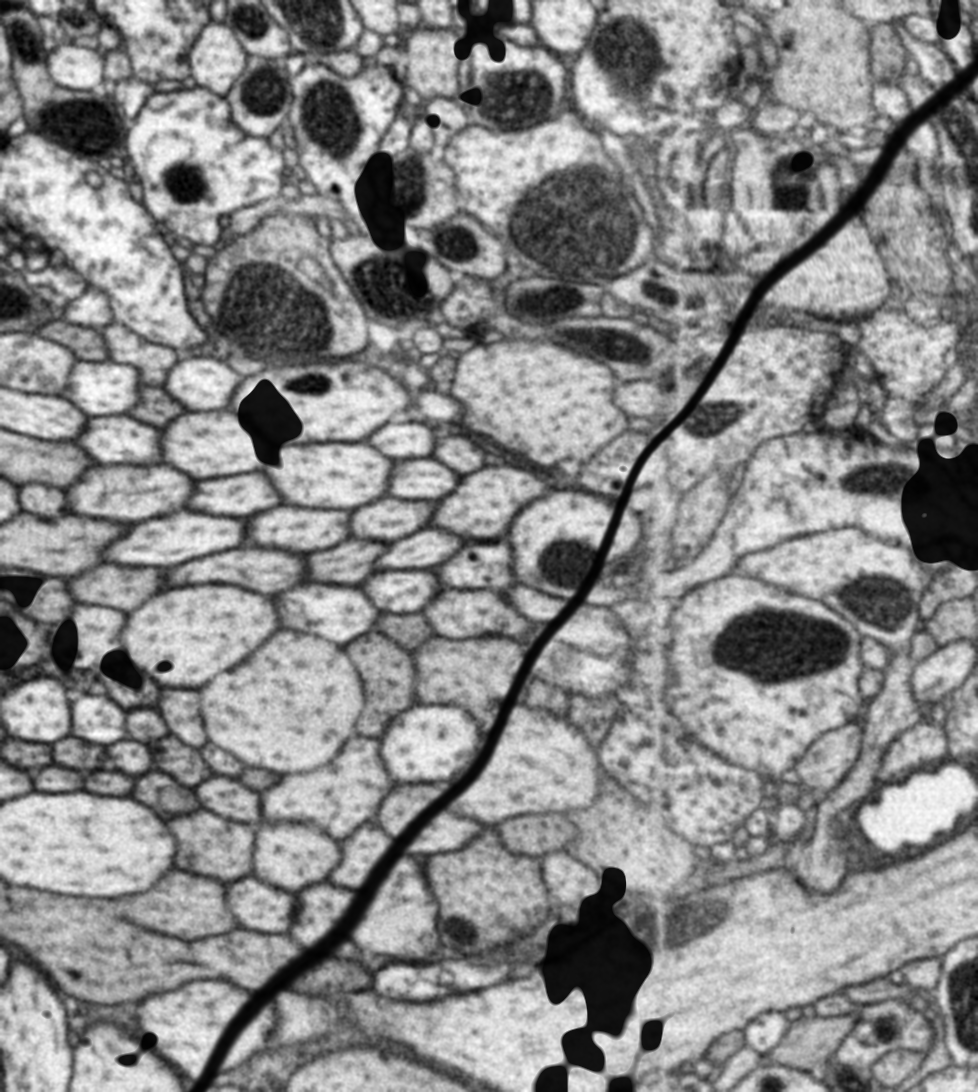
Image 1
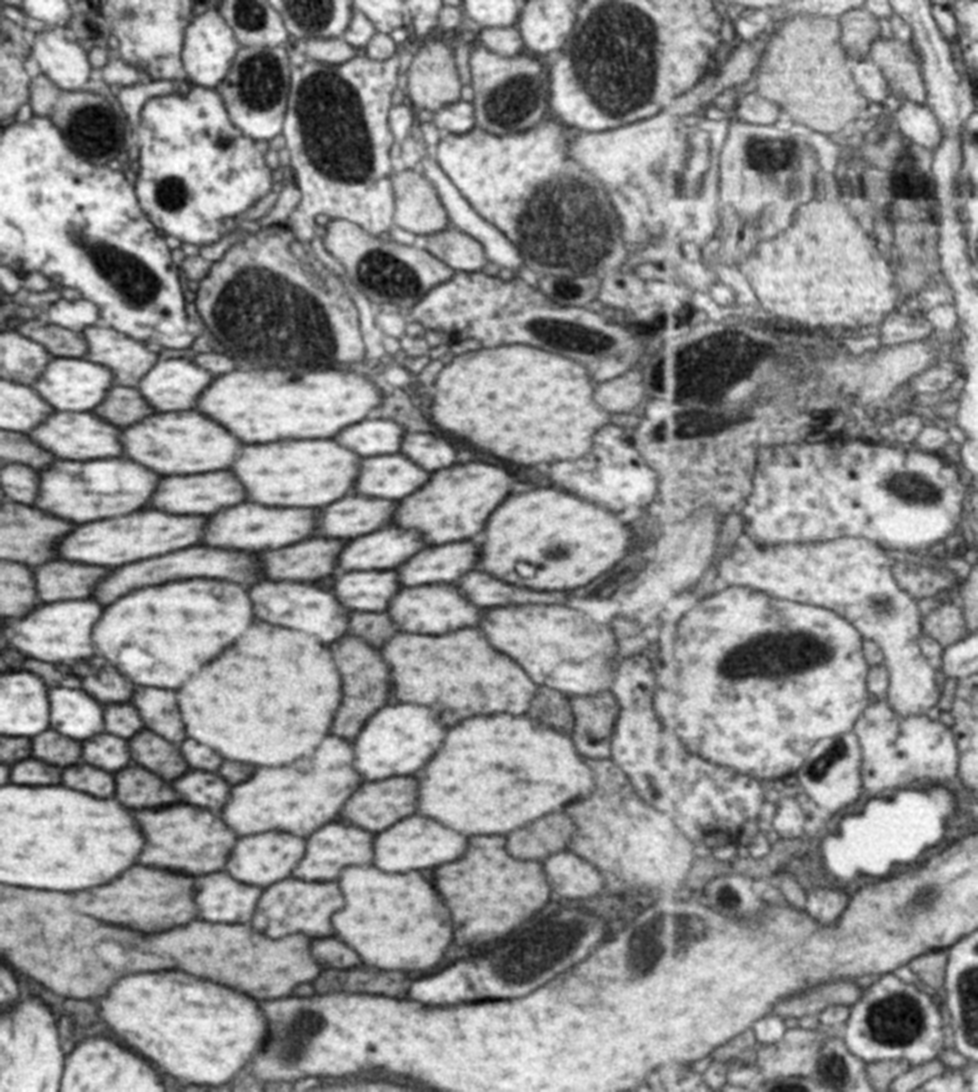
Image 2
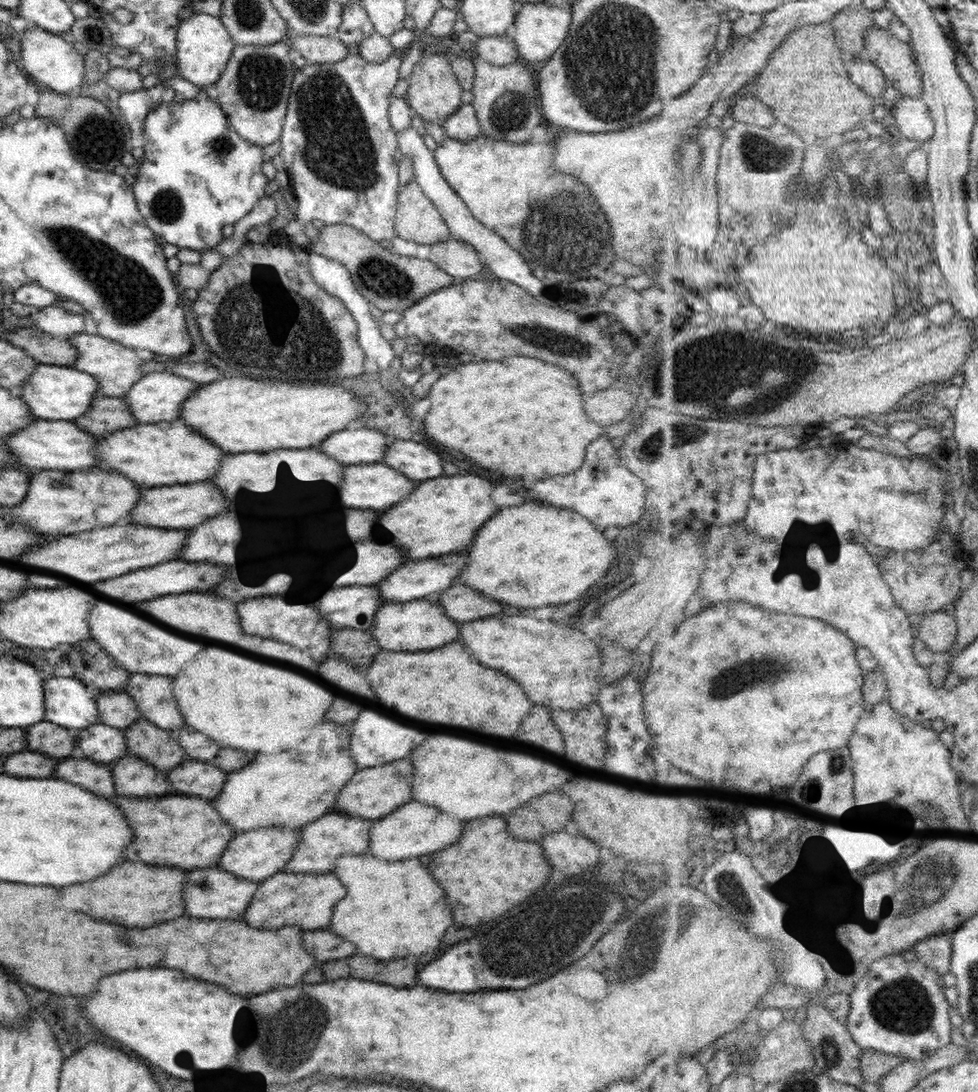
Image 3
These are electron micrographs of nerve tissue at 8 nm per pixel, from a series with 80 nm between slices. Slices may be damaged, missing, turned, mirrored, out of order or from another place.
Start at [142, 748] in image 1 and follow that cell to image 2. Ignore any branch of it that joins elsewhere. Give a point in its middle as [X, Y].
[104, 752]

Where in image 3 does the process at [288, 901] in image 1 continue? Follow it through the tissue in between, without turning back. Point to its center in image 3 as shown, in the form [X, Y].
[211, 894]

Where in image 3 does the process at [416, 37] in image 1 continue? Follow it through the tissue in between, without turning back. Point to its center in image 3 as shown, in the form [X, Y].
[433, 93]

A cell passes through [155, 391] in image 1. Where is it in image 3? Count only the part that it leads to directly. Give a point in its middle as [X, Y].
[107, 416]

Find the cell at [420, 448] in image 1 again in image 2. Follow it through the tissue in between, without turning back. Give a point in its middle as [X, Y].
[374, 438]

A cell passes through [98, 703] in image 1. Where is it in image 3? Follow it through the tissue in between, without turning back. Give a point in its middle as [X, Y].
[69, 703]

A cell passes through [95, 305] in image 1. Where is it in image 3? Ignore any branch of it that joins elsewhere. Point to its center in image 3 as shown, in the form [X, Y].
[55, 322]

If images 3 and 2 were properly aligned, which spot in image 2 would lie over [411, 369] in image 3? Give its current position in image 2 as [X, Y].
[413, 362]

